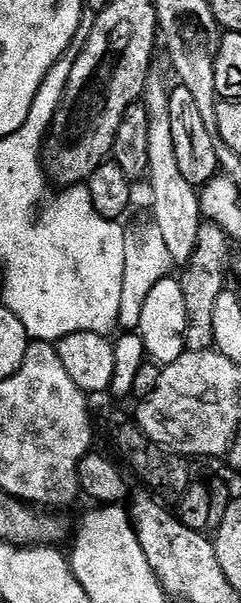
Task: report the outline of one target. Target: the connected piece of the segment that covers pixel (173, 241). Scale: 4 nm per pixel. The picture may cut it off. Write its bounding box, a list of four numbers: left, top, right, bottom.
[142,69,202,265]

